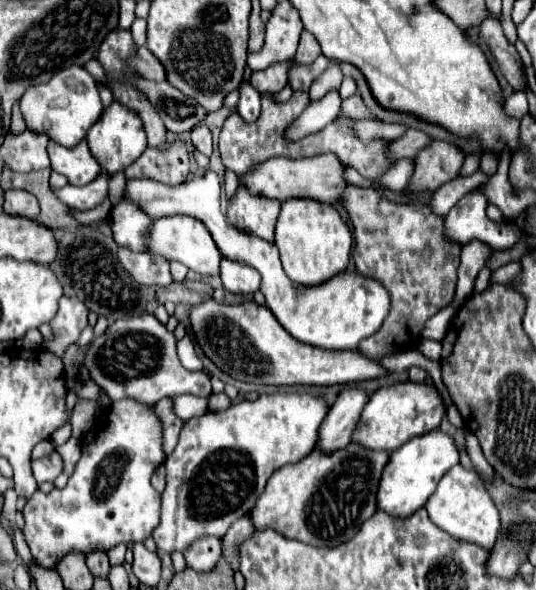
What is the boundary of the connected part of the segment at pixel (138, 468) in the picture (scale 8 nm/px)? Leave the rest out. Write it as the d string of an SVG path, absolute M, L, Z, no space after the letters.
M129 397L115 401L109 413L105 413L99 419L99 423L95 423L93 429L85 435L81 445L81 459L77 461L77 467L69 477L69 483L63 489L53 489L47 495L37 489L37 493L29 497L23 509L25 515L23 535L27 539L31 555L39 561L39 565L55 567L57 559L69 551L81 553L89 553L95 549L107 551L117 543L143 541L145 537L149 537L155 525L159 523L161 503L161 495L151 485L151 475L163 461L165 461L163 423L157 417L155 407L141 405L139 401L133 401Z

